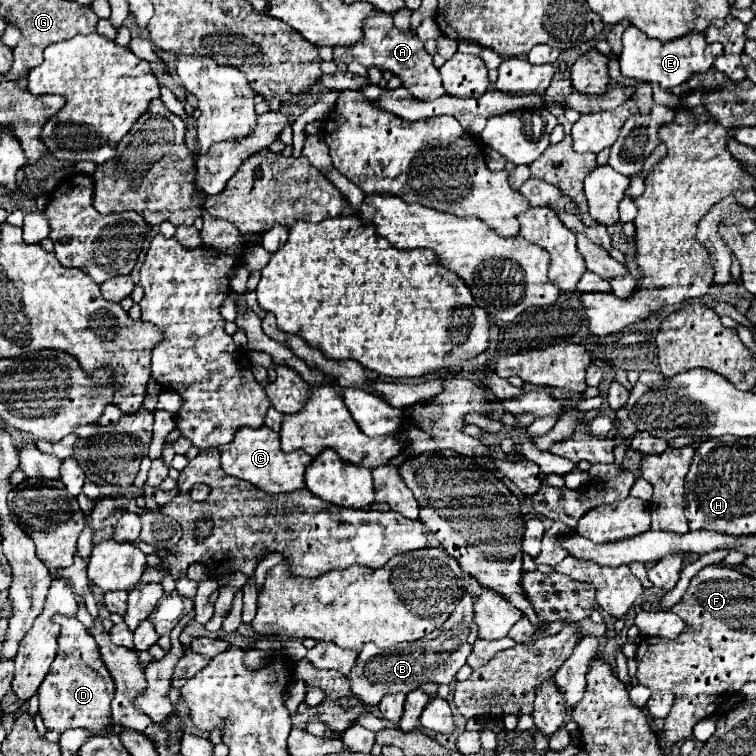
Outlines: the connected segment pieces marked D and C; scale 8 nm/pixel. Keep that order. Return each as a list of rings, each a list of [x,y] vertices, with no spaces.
[[[52,616],[56,624],[60,624],[60,636],[58,636],[58,654],[52,662],[50,674],[46,682],[38,690],[40,698],[40,712],[42,720],[48,730],[54,730],[62,734],[70,728],[84,728],[92,736],[108,736],[116,734],[112,730],[112,712],[110,702],[114,698],[114,680],[104,666],[100,658],[100,650],[94,642],[94,638],[88,634],[84,624],[80,624],[76,618],[68,616]]]
[[[260,426],[256,430],[244,428],[244,430],[240,430],[240,434],[236,434],[232,444],[222,448],[222,468],[224,468],[224,472],[230,474],[230,476],[236,476],[240,480],[250,482],[252,486],[256,486],[258,490],[268,492],[268,494],[302,490],[306,486],[304,484],[306,462],[310,464],[312,458],[306,456],[300,450],[290,452],[290,454],[282,452],[280,436],[274,430],[270,430],[268,426]]]

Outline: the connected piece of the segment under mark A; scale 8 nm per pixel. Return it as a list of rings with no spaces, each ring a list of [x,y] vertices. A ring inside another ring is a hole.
[[[372,12],[370,16],[364,18],[362,24],[364,24],[362,26],[364,38],[360,42],[356,42],[356,46],[348,46],[348,48],[336,46],[334,60],[352,62],[358,58],[358,62],[366,68],[376,66],[382,72],[392,72],[394,76],[398,76],[402,80],[402,86],[408,88],[410,96],[416,100],[436,100],[446,94],[442,80],[440,80],[440,72],[432,64],[432,56],[424,50],[424,42],[416,36],[414,30],[406,30],[406,32],[398,30],[392,22],[392,14],[386,14],[386,12]],[[372,28],[374,28],[374,38],[370,34]]]

